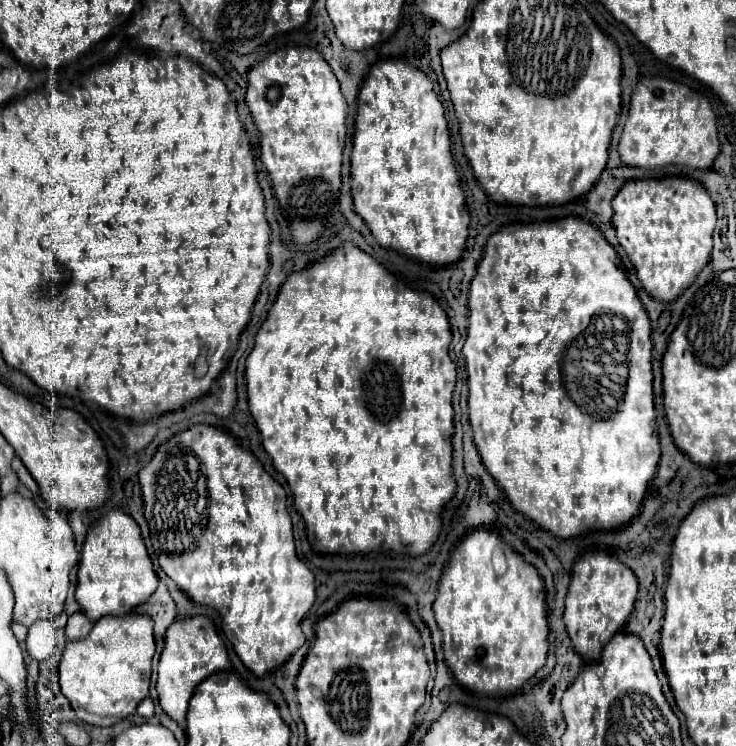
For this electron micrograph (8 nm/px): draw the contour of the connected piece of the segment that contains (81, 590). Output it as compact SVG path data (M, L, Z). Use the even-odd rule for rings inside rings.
M122 509L110 511L88 531L84 541L76 585L76 601L82 613L92 623L106 615L132 613L138 605L148 601L156 587L158 577L142 541L140 527Z

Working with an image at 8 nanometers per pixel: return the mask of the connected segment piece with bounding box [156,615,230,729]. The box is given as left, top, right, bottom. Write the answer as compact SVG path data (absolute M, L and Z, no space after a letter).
M198 615L198 617L174 621L170 629L166 631L166 645L158 663L156 691L158 691L160 707L172 721L176 721L182 729L186 729L188 701L194 695L196 687L212 673L220 673L228 669L230 669L230 659L228 659L226 647L222 639L218 637L216 627L210 617Z

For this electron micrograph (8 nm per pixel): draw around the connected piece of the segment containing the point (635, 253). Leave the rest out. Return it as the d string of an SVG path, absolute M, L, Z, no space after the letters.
M692 179L628 181L612 201L612 227L646 293L658 301L676 301L700 275L712 253L716 205Z

